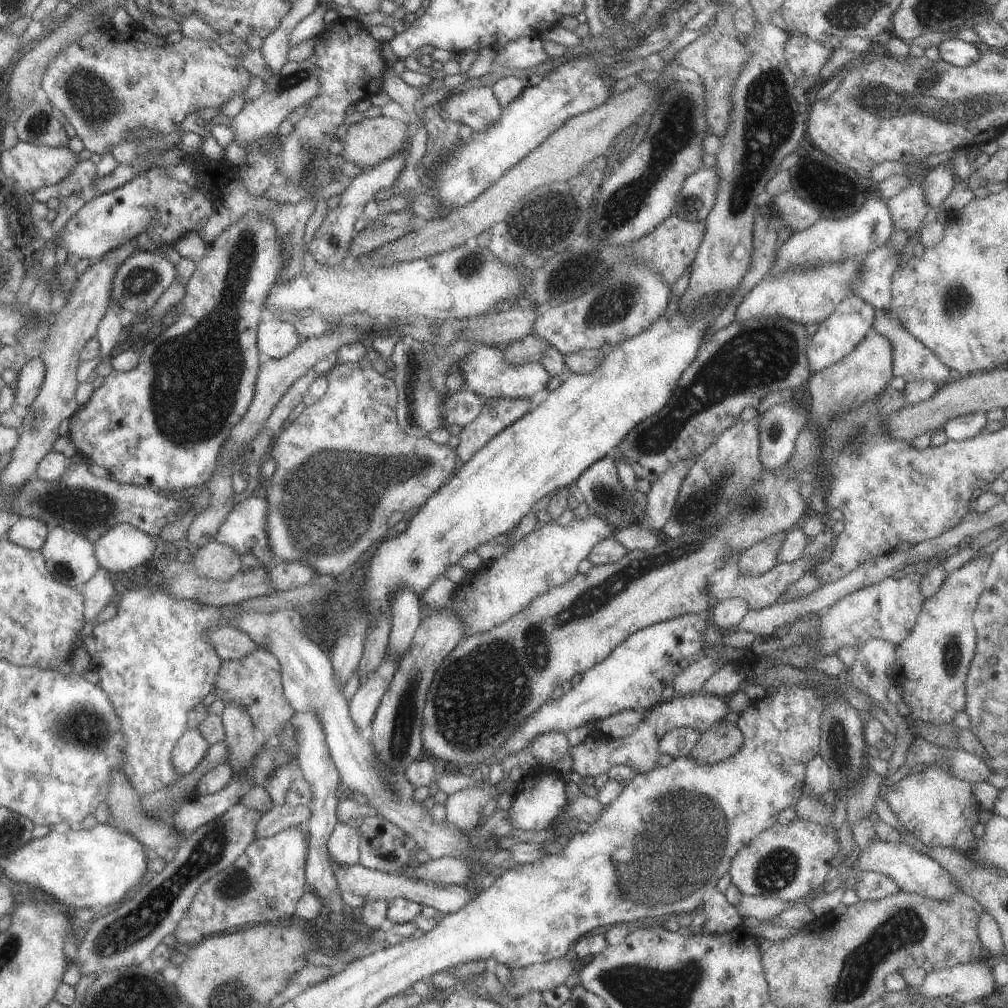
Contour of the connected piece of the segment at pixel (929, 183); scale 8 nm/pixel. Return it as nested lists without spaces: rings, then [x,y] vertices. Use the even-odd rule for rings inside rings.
[[[941,164],[937,168],[927,170],[925,180],[923,180],[923,194],[929,204],[929,210],[933,206],[945,204],[949,192],[955,188],[955,184],[957,184],[957,176],[955,176],[951,164]]]

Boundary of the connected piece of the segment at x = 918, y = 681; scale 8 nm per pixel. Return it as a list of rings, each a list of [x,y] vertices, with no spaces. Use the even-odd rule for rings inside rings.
[[[981,556],[981,558],[975,558],[973,562],[967,562],[959,570],[951,572],[943,580],[939,590],[933,596],[925,598],[909,636],[895,646],[895,658],[897,658],[897,662],[901,662],[899,672],[903,676],[903,682],[899,682],[901,684],[899,708],[901,708],[903,720],[907,722],[907,726],[911,730],[917,730],[917,726],[933,728],[933,726],[949,724],[949,722],[953,722],[957,712],[965,710],[965,702],[967,702],[965,700],[967,698],[965,696],[965,678],[967,678],[967,672],[969,672],[969,666],[971,666],[971,660],[975,654],[975,644],[977,644],[977,630],[973,626],[973,610],[983,592],[985,572],[989,570],[989,564],[991,564],[991,556]]]

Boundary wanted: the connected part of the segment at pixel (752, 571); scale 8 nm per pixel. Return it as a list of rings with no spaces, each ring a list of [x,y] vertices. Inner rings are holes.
[[[787,532],[771,534],[769,538],[763,538],[761,542],[753,544],[751,548],[743,550],[739,558],[739,570],[749,576],[759,576],[767,570],[771,570],[779,560],[777,554],[781,550],[781,542],[785,542]]]

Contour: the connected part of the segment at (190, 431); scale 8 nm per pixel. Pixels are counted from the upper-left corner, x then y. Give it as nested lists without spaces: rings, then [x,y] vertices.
[[[249,212],[249,214],[241,216],[241,218],[237,218],[235,222],[231,222],[213,242],[209,242],[205,246],[203,258],[195,264],[195,270],[193,270],[189,282],[185,284],[185,296],[181,298],[181,302],[177,306],[177,316],[175,316],[177,320],[171,326],[167,326],[159,336],[155,336],[149,344],[145,344],[145,348],[141,350],[139,364],[133,370],[129,370],[129,372],[113,370],[109,376],[103,378],[101,386],[91,392],[89,400],[83,406],[79,406],[79,410],[69,418],[67,438],[69,438],[71,446],[75,448],[75,454],[81,454],[91,464],[99,464],[101,468],[105,468],[107,474],[111,476],[111,480],[115,480],[119,484],[151,488],[157,494],[181,492],[181,490],[189,490],[189,488],[207,484],[211,480],[213,472],[215,472],[215,464],[217,464],[217,458],[221,454],[223,440],[229,438],[229,432],[233,430],[233,426],[237,426],[237,422],[241,422],[243,414],[247,412],[247,408],[249,408],[249,404],[253,400],[255,382],[257,382],[257,370],[259,370],[257,324],[261,322],[261,310],[263,310],[265,294],[277,282],[277,278],[285,270],[285,266],[287,266],[285,246],[283,246],[283,240],[279,238],[277,228],[275,228],[271,218],[267,218],[265,214]]]

